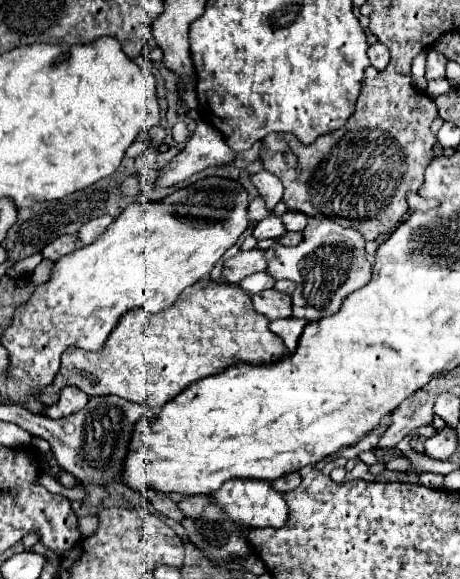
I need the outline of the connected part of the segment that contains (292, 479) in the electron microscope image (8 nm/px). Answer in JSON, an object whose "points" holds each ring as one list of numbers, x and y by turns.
{"points":[[292,472,290,476,282,476,282,478,274,480,272,488,284,494,284,492,290,492,290,490,294,490,298,484,300,484,300,474,298,474,298,472]]}

